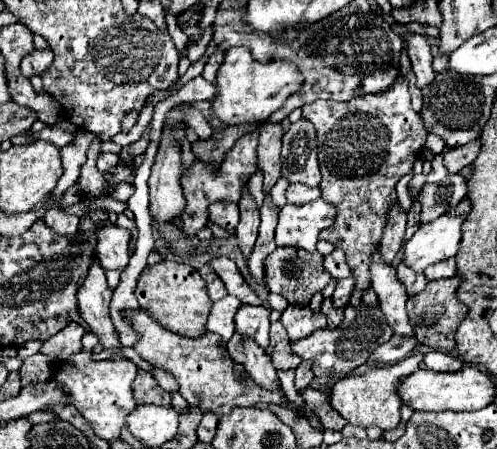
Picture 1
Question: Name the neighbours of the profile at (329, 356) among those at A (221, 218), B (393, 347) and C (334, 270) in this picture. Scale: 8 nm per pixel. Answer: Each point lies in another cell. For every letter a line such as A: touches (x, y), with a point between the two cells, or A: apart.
A: apart
B: touches (378, 345)
C: apart

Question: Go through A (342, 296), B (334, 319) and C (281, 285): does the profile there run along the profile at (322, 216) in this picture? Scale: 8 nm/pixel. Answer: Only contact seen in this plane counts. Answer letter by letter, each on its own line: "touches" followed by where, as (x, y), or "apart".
A: apart
B: apart
C: touches (297, 247)

